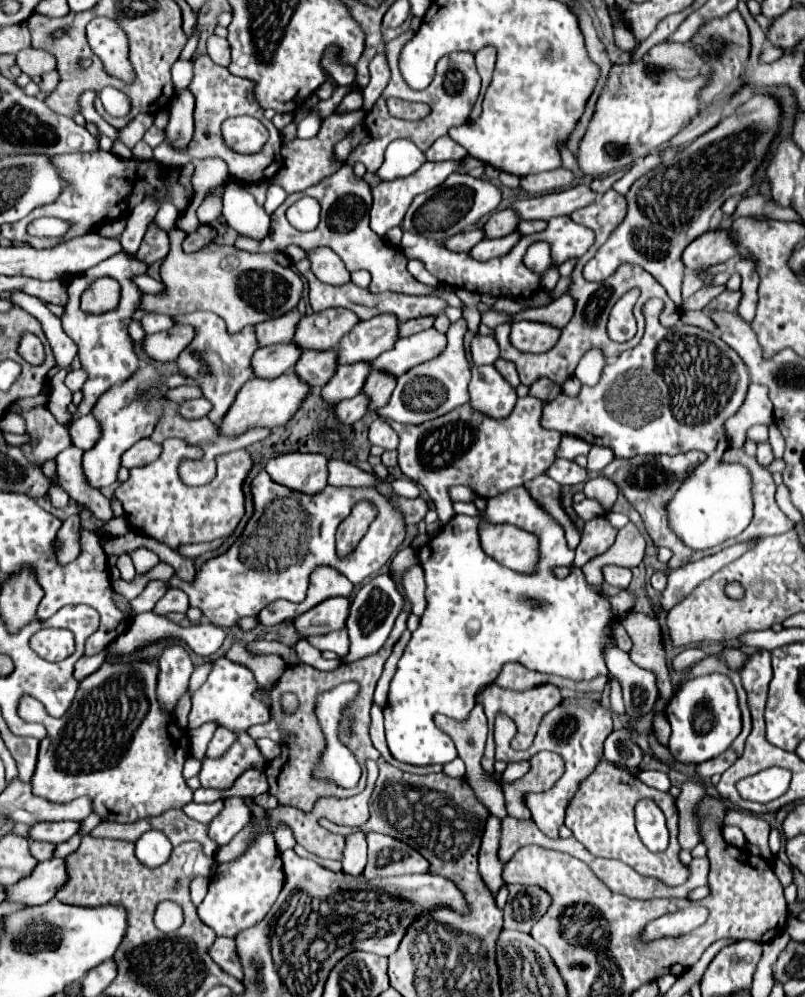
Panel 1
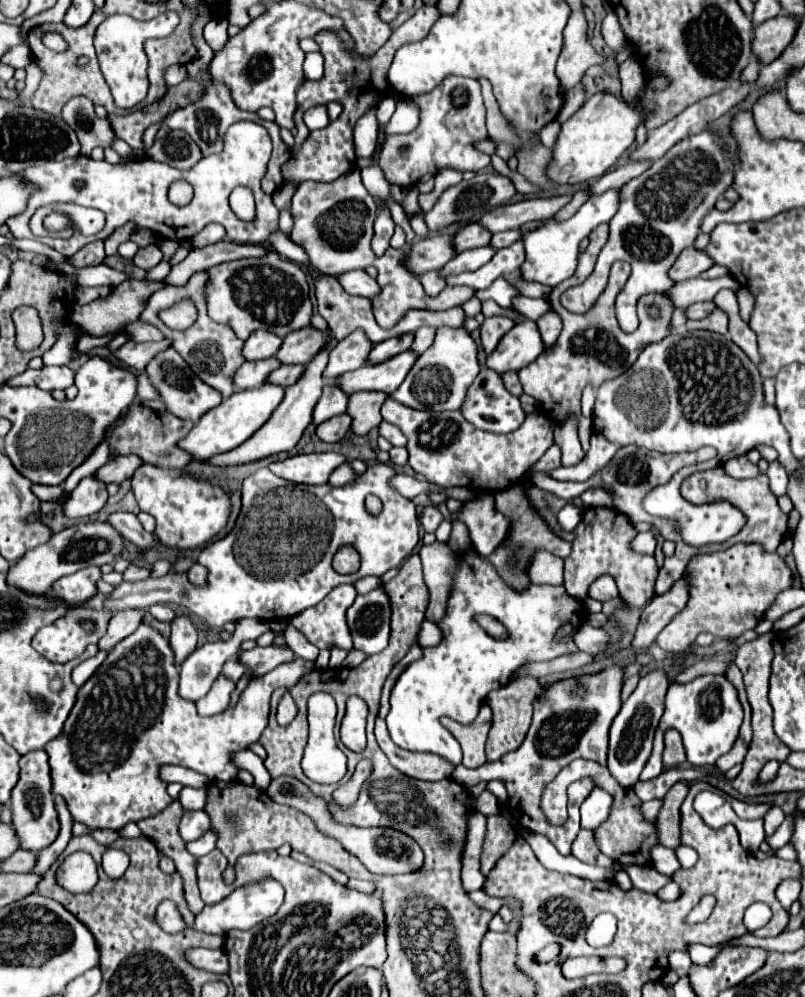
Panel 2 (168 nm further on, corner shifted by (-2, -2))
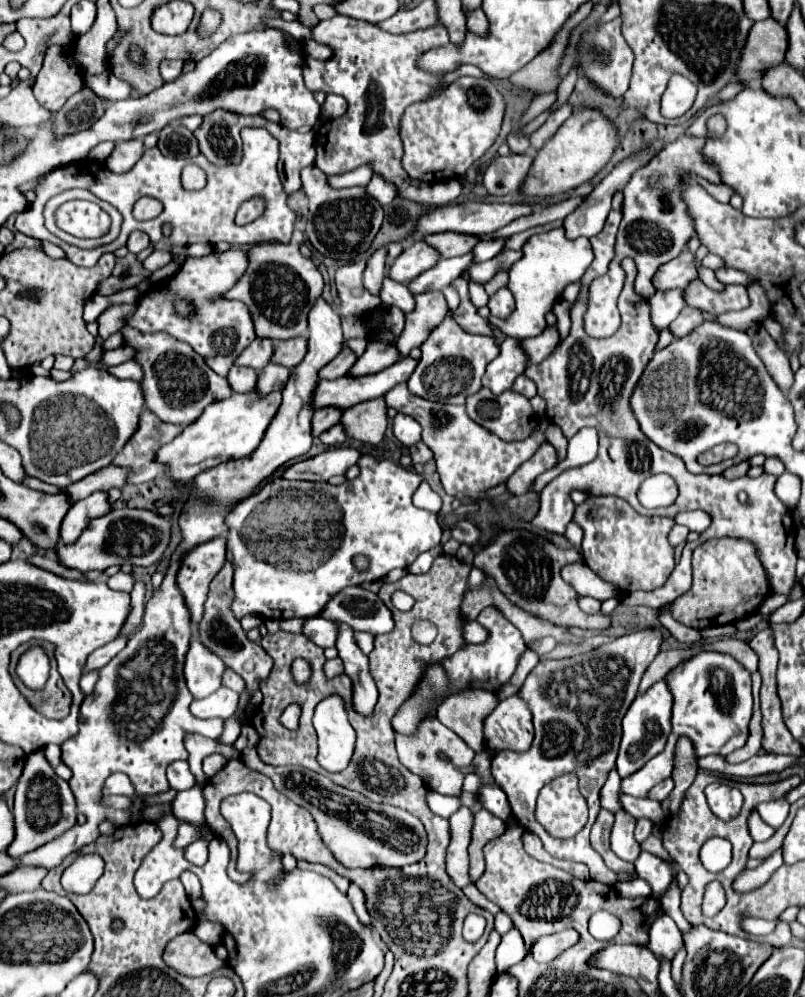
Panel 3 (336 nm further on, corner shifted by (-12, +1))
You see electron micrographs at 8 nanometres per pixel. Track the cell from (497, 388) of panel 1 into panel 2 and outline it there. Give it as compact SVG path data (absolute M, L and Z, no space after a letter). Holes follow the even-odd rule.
M486 367L480 369L478 377L474 379L474 383L470 385L464 405L462 405L462 415L466 417L466 421L470 421L474 427L482 429L482 431L490 431L490 433L510 433L514 429L518 429L524 423L524 409L520 407L518 397L510 395L500 379L500 375L496 371L490 371Z

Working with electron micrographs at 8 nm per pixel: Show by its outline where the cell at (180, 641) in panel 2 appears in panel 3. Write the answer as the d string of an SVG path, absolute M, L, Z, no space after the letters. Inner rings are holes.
M226 536L210 540L190 550L178 572L178 588L186 598L192 624L198 624L204 612L204 600L212 576L220 572L226 562Z

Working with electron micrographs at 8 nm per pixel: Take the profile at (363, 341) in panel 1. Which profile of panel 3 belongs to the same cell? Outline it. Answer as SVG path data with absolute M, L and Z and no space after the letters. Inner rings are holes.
M344 348L332 362L328 362L324 368L320 368L320 378L336 380L340 376L346 376L354 362L356 362L356 354L350 348Z

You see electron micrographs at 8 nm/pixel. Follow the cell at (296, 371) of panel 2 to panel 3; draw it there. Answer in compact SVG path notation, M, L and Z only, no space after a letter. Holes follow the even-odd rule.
M270 362L268 366L264 366L258 374L258 384L256 384L256 392L260 396L268 396L274 390L282 390L286 380L288 380L290 370L284 366L278 366L274 362Z

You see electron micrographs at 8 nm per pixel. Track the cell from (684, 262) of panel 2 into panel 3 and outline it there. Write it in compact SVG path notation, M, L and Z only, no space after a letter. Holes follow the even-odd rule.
M684 250L680 256L658 268L652 284L656 290L684 290L694 278L698 278L694 254Z

